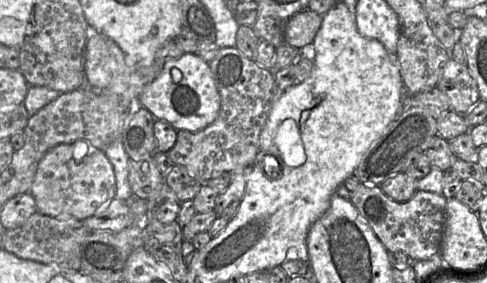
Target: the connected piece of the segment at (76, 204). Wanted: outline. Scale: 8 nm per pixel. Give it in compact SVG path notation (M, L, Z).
M62 143L50 149L38 164L37 172L30 192L35 198L36 209L43 215L58 218L76 218L84 220L94 215L108 202L116 198L116 178L114 168L105 152L87 144L87 154L81 160L73 157L74 143Z

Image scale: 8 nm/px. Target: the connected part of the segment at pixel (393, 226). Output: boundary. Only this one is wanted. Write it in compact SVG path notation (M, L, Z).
M361 183L351 193L351 202L388 252L402 252L412 261L428 260L435 254L441 254L447 205L443 195L417 191L409 201L396 202L380 186Z

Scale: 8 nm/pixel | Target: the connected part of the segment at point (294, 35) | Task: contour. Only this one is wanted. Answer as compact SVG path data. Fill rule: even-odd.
M310 9L297 13L290 18L285 27L284 37L286 42L297 49L313 43L322 20L323 15Z

